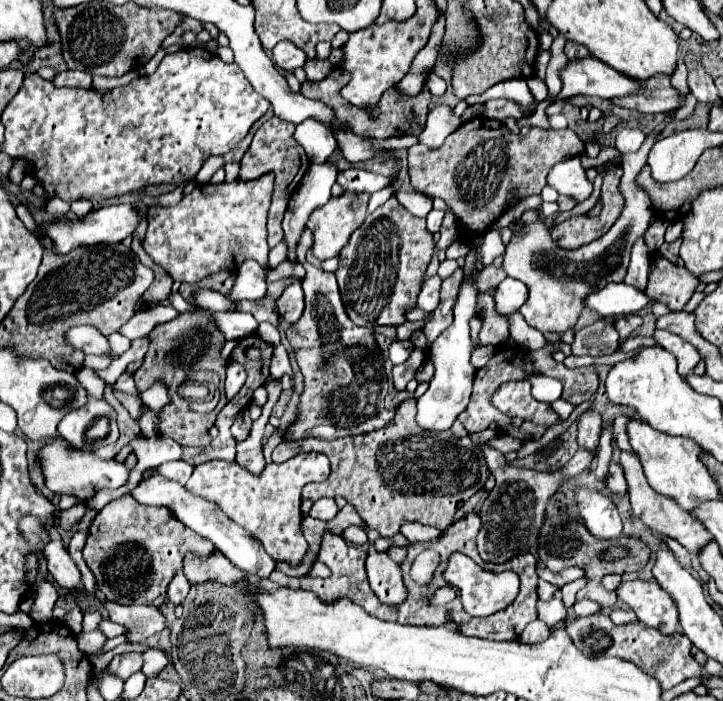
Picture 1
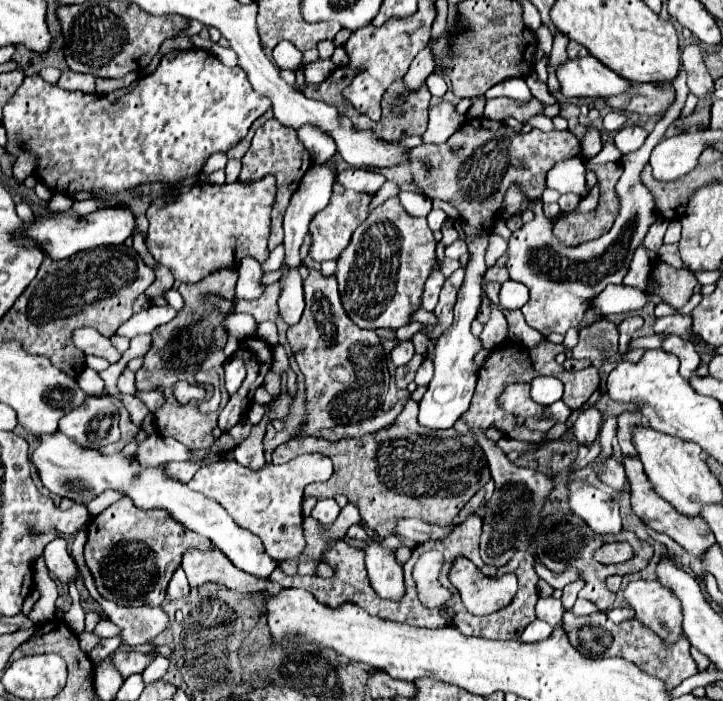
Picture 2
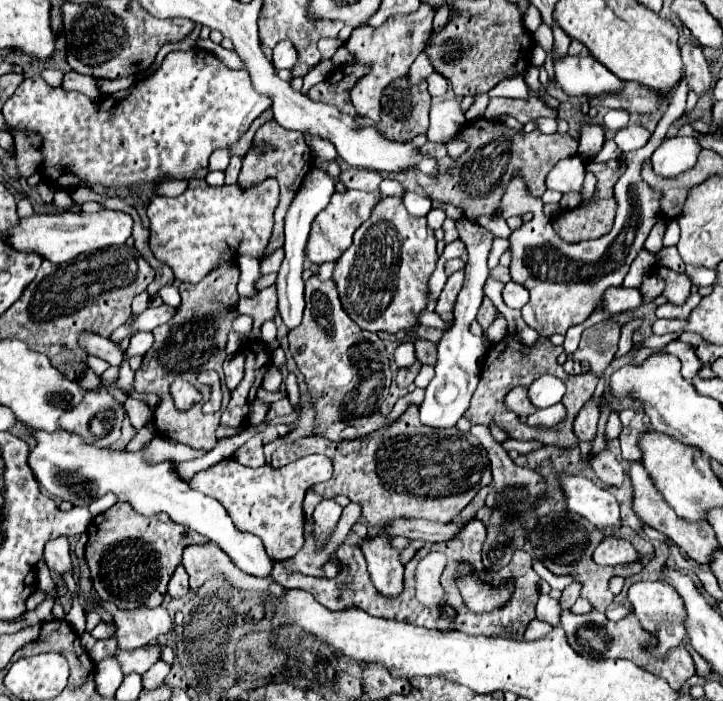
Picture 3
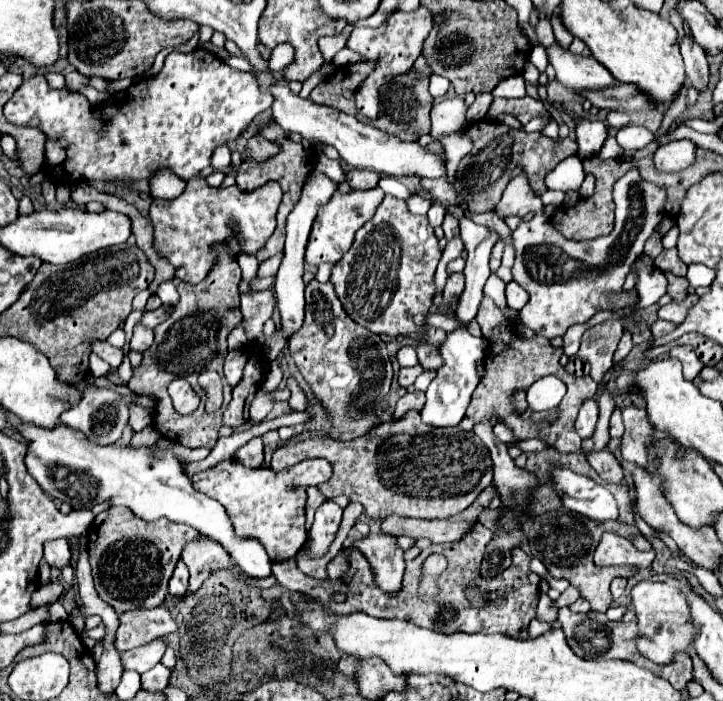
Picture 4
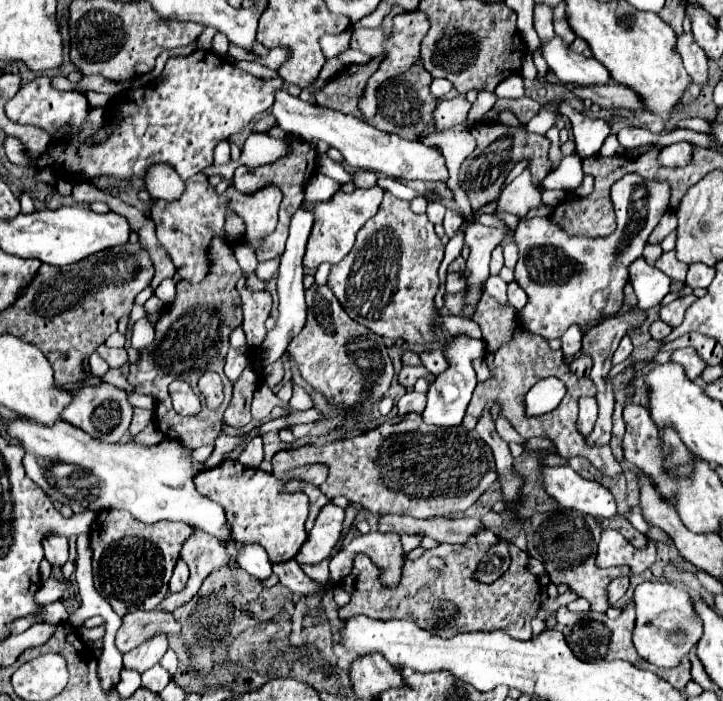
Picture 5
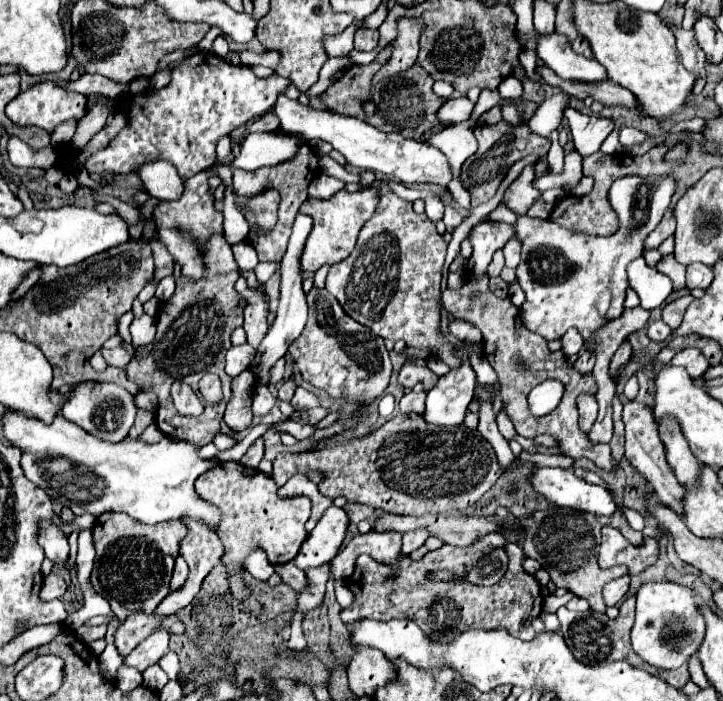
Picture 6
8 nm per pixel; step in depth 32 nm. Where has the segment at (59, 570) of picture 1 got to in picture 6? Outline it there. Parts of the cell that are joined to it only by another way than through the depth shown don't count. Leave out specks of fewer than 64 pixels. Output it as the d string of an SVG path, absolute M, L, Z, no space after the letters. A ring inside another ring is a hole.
M44 524L44 528L40 528L40 546L54 564L64 564L68 560L68 538L56 526Z

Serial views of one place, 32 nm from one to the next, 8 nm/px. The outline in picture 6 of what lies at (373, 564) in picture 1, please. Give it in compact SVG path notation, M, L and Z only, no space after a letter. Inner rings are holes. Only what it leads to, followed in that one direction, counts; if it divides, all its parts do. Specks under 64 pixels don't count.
M372 530L368 534L356 534L346 548L354 548L356 554L368 554L376 562L396 568L400 548L402 548L402 534L398 534L398 532L380 534L380 532Z

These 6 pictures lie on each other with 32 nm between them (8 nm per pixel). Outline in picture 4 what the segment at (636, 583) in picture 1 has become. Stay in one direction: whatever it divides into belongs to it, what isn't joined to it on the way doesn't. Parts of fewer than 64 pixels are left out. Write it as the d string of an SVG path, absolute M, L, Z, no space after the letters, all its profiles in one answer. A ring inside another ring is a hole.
M638 582L632 592L632 606L638 616L640 640L638 648L656 664L668 664L676 652L688 650L692 644L692 628L688 628L688 604L672 582Z

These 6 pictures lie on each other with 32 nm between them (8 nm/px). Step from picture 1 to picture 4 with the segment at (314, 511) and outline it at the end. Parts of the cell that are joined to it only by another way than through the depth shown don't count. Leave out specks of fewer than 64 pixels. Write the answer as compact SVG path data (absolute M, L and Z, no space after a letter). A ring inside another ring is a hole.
M326 500L318 506L316 510L316 516L314 516L314 524L310 528L310 556L322 556L330 542L334 540L334 534L338 530L338 524L340 524L340 518L342 518L342 508L332 502L332 500Z

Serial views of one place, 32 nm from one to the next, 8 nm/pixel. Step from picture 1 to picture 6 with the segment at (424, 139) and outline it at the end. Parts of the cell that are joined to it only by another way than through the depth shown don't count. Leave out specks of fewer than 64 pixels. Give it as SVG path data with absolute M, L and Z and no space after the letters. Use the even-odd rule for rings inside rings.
M460 96L460 98L450 98L448 102L444 102L438 110L438 120L442 126L452 126L452 124L458 124L458 122L464 122L470 118L470 112L472 112L474 104L466 98L466 96Z

